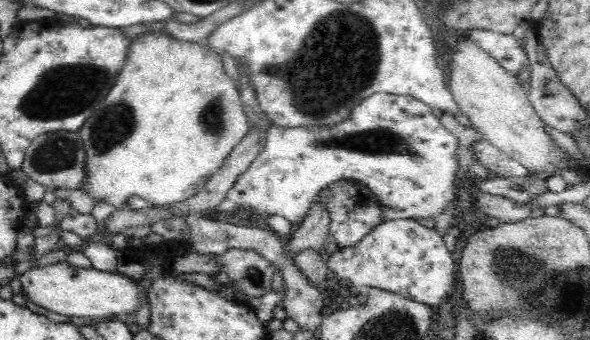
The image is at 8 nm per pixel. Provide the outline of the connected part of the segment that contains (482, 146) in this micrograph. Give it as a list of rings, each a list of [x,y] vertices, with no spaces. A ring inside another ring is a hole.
[[[481,139],[481,141],[474,142],[470,149],[472,155],[474,156],[476,163],[484,165],[488,169],[488,176],[485,180],[489,178],[508,178],[508,177],[519,177],[527,176],[529,174],[528,169],[523,167],[518,161],[515,161],[507,153],[504,153],[502,150],[494,147],[486,139]]]

